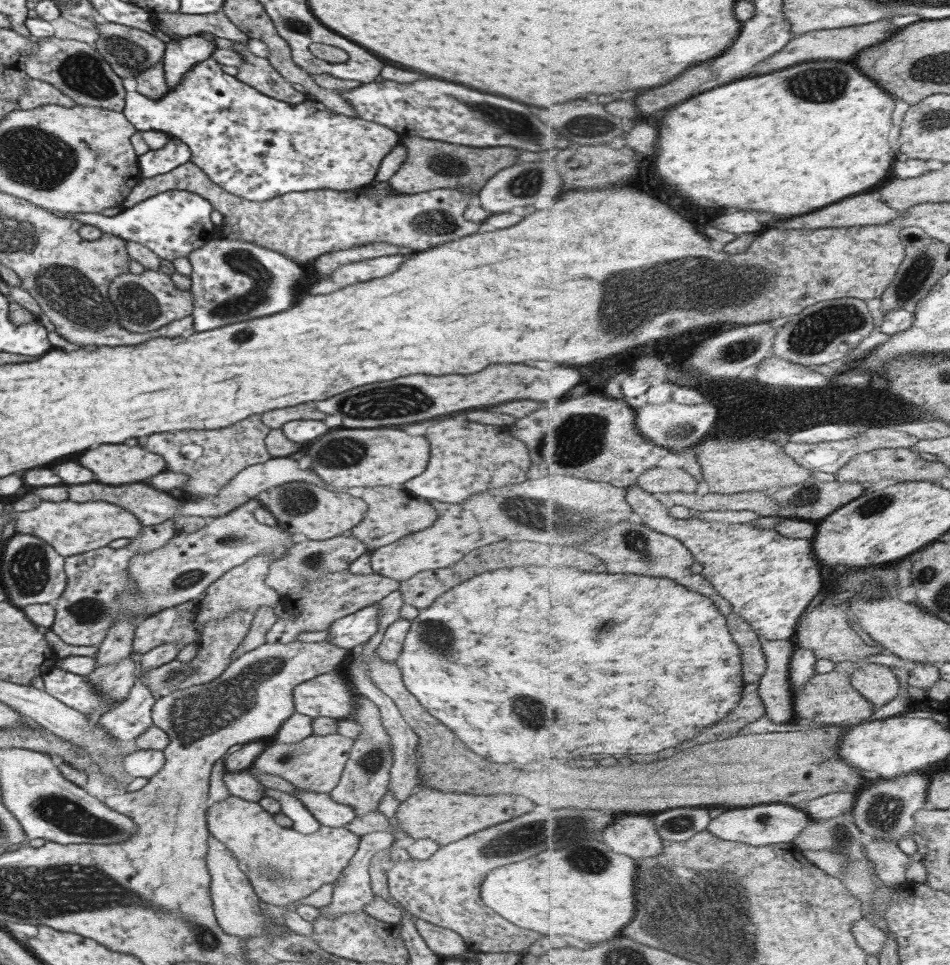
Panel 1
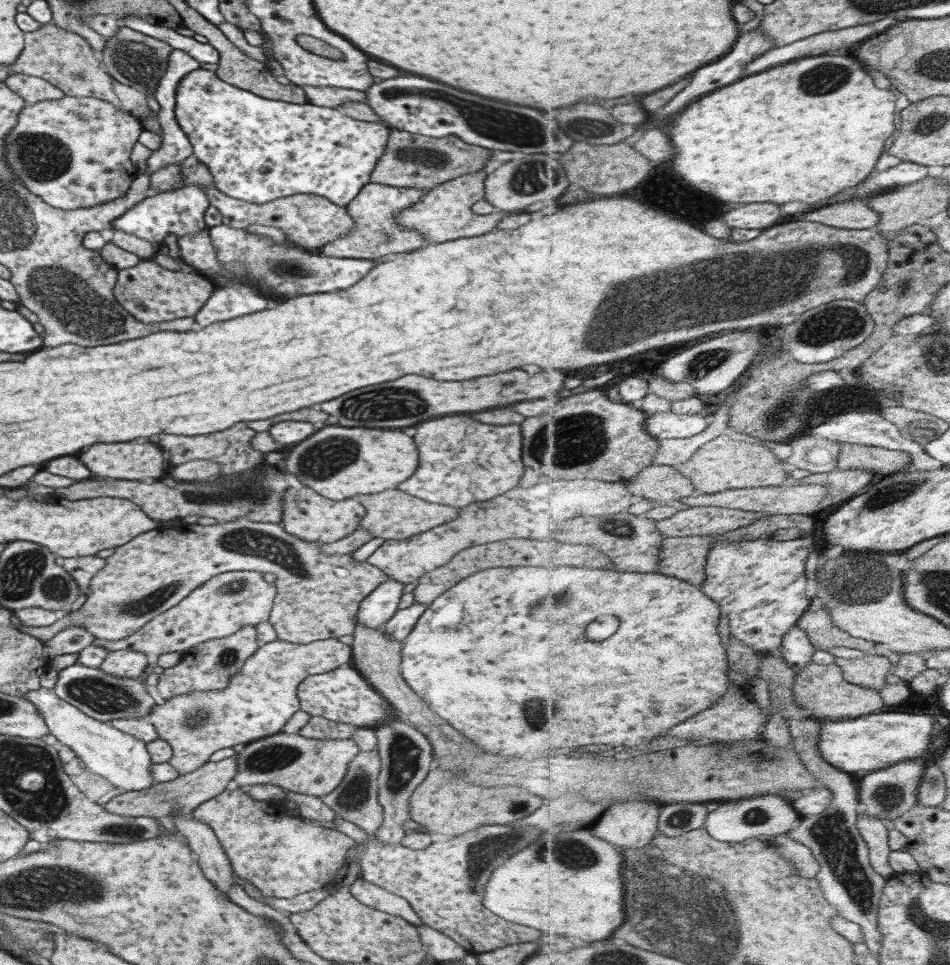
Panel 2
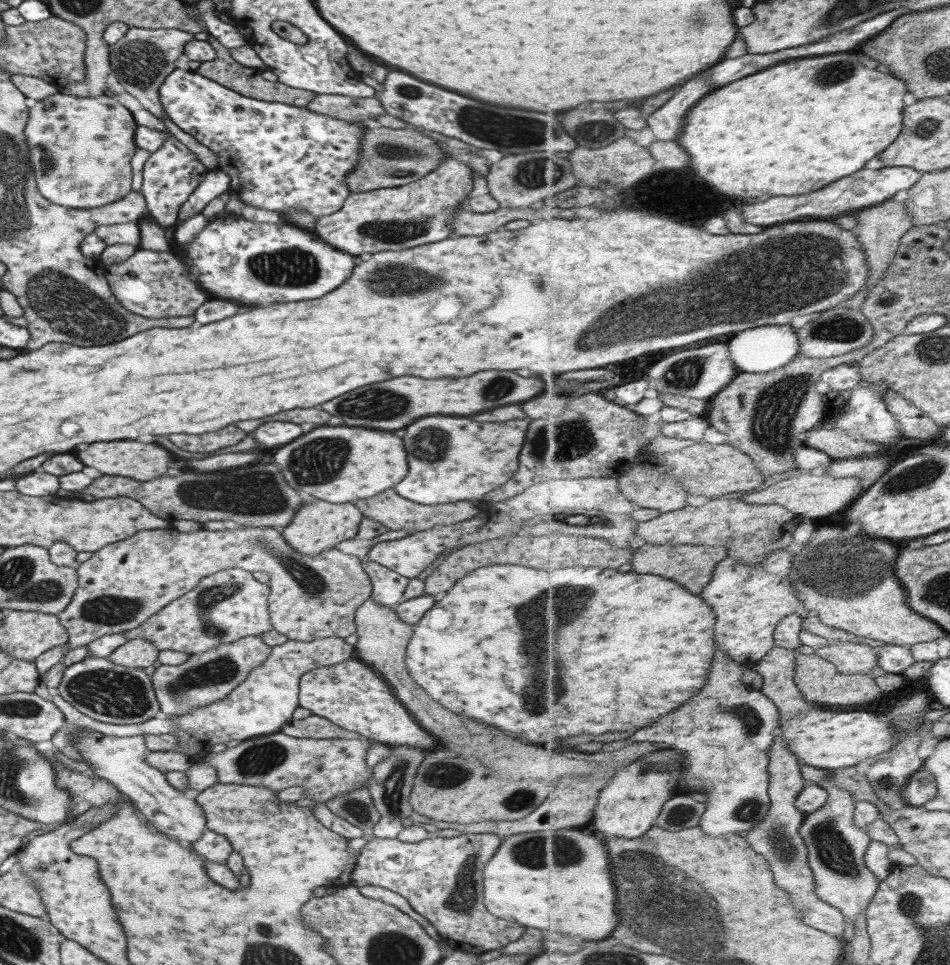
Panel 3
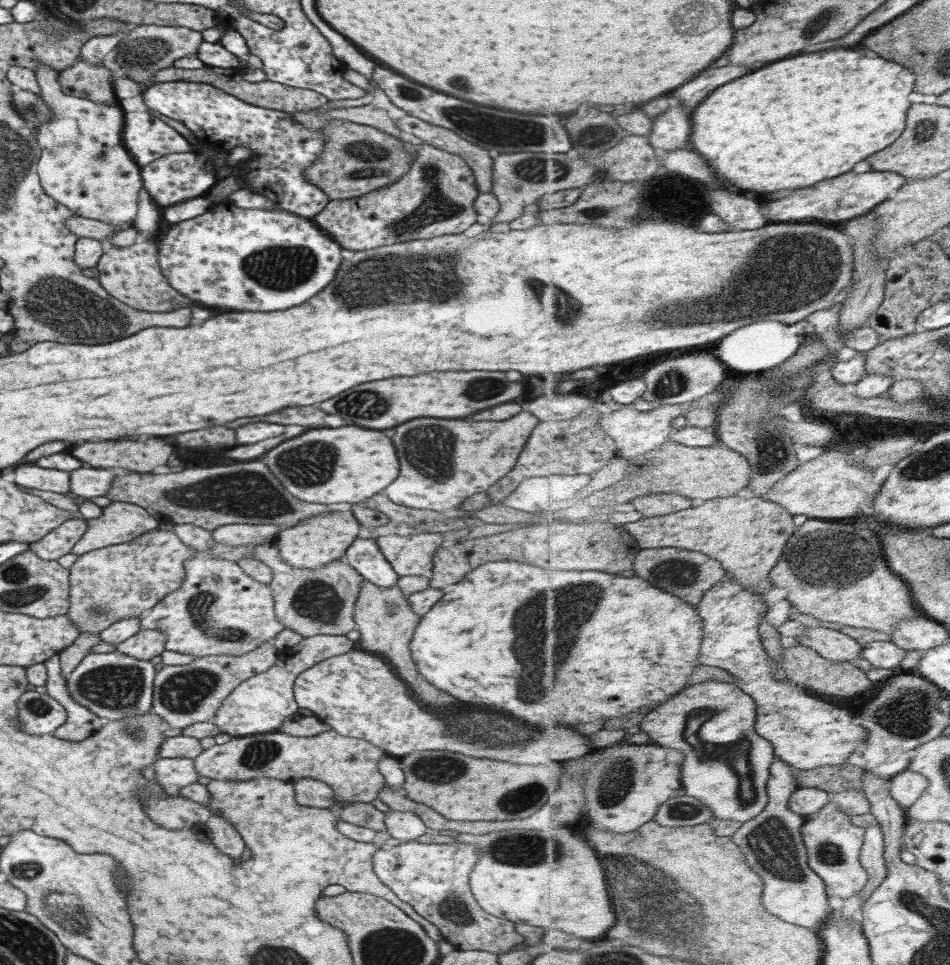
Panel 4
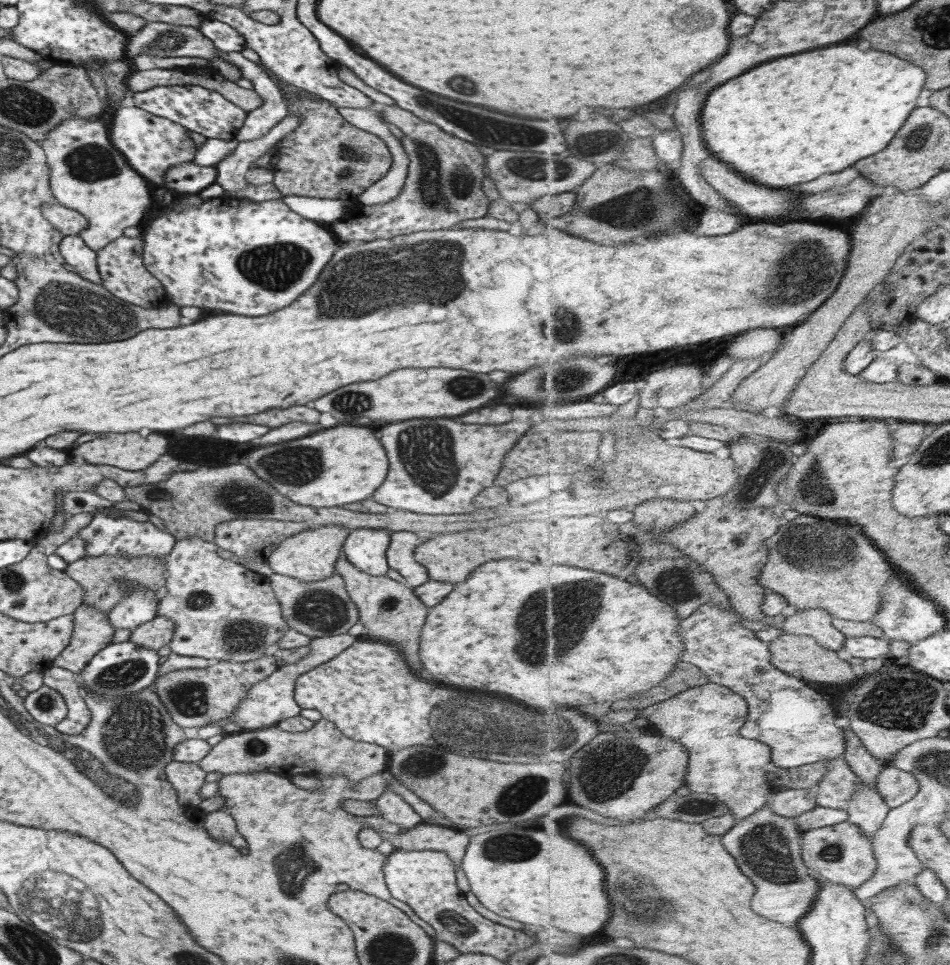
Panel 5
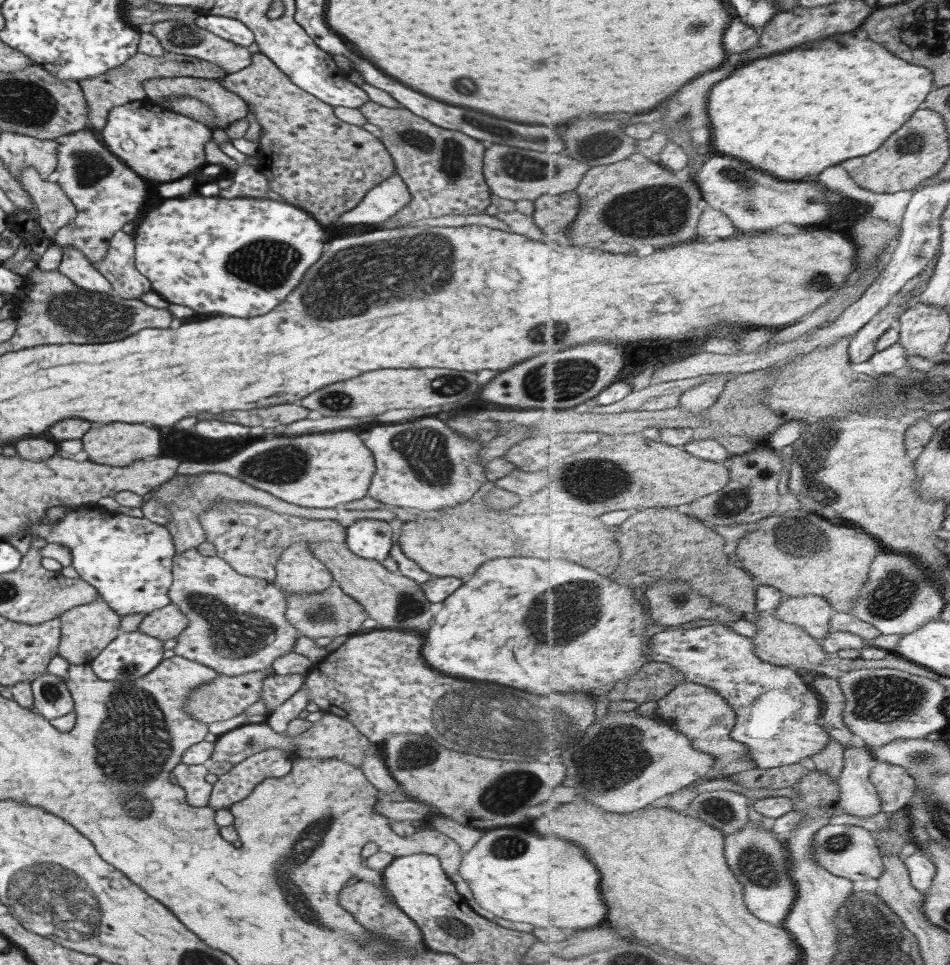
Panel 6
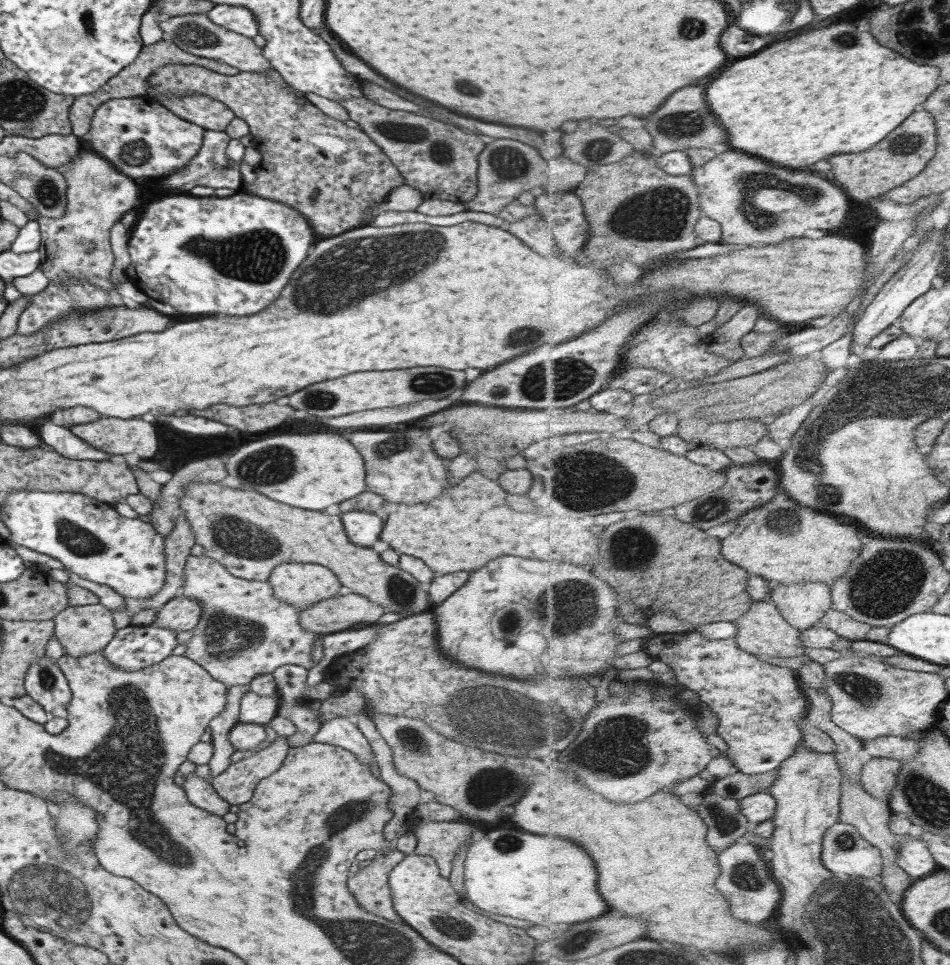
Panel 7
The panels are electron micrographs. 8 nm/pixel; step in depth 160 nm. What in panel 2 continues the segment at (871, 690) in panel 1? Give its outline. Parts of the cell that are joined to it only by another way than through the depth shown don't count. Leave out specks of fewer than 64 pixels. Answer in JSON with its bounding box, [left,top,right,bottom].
[836,652,892,690]

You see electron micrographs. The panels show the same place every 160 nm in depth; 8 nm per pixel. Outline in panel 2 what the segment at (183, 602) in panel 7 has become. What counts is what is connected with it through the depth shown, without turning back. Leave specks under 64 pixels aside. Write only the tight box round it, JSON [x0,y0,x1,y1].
[98,650,150,679]

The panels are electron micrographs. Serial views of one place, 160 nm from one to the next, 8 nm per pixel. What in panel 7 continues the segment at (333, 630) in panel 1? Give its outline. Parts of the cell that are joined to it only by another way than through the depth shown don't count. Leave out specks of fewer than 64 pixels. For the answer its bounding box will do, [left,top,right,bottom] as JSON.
[339,511,384,546]

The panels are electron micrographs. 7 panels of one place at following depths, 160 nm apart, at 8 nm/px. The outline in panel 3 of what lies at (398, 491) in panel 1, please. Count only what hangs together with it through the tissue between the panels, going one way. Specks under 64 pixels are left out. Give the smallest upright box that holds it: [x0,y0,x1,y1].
[351,487,481,533]

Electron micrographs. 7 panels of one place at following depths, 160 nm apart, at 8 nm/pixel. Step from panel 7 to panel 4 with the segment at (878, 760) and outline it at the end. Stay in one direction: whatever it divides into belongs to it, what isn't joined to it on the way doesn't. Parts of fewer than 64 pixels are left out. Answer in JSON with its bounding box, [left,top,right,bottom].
[889,771,929,808]

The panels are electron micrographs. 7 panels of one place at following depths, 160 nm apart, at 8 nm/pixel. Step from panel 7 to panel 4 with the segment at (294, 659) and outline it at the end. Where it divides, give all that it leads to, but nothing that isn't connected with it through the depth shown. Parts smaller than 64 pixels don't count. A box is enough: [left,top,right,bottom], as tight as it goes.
[139,524,283,658]

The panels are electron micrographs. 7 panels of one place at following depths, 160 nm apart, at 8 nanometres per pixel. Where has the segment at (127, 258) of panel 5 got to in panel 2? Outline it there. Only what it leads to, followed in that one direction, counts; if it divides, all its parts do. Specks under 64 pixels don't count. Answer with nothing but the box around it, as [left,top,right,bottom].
[112,259,213,324]

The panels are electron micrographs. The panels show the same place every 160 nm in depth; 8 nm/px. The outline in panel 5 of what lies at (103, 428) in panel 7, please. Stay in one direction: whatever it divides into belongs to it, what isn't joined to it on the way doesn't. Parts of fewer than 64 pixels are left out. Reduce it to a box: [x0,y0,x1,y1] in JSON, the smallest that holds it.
[73,432,165,471]

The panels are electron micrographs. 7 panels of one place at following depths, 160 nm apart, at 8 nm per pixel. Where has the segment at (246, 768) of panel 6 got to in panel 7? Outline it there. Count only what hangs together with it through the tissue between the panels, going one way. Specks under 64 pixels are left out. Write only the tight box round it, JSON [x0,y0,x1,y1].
[210,735,287,805]

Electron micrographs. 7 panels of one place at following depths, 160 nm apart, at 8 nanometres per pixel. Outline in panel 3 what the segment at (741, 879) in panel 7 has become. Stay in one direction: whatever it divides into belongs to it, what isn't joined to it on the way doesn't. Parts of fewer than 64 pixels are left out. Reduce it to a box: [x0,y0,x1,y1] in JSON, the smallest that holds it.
[745,734,845,938]

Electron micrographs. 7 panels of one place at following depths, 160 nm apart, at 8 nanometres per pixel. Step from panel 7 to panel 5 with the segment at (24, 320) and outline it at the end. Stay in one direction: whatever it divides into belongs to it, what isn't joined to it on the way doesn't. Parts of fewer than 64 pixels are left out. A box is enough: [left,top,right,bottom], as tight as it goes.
[58,235,100,284]

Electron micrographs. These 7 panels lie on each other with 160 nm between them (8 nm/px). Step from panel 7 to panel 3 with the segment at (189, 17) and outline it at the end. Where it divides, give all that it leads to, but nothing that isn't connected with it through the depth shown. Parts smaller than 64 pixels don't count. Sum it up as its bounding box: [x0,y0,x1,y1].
[108,27,193,120]

